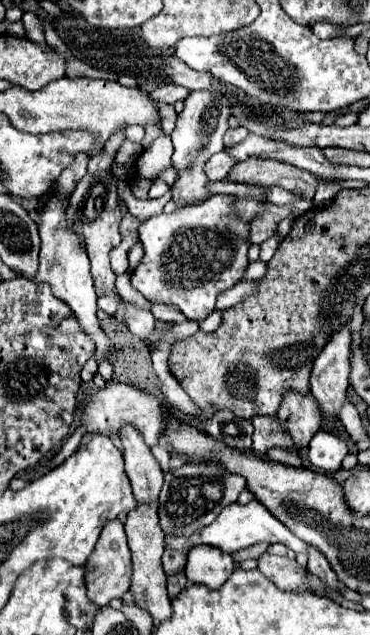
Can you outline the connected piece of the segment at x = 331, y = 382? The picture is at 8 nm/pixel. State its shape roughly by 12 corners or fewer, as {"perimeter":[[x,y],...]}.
{"perimeter":[[343,325],[313,363],[323,429],[347,401],[351,331]]}

